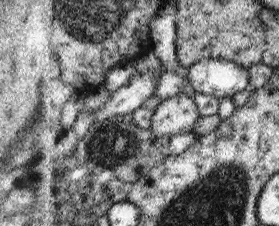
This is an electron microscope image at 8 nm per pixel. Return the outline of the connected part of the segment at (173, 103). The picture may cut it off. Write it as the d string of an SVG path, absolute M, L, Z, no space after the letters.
M185 93L162 101L157 109L152 129L159 136L177 136L193 132L202 114L198 102Z

